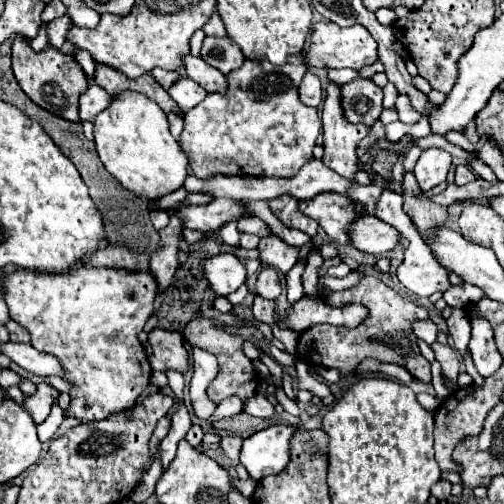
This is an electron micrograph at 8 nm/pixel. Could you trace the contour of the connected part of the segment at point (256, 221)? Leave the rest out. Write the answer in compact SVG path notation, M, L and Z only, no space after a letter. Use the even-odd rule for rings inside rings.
M243 216L243 218L240 218L238 229L242 233L256 233L260 238L271 234L267 224L256 216Z

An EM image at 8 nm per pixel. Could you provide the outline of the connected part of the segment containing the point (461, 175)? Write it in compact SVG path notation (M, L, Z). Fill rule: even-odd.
M457 166L457 170L455 170L455 184L463 186L463 184L467 184L471 180L475 180L475 174L471 172L471 168L469 166Z

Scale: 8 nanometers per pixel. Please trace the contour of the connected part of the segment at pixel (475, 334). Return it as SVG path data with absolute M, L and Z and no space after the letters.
M483 318L471 320L471 328L473 328L473 332L471 332L469 348L471 348L473 364L483 378L493 376L493 372L497 372L497 368L503 362L495 342L493 342L493 328Z

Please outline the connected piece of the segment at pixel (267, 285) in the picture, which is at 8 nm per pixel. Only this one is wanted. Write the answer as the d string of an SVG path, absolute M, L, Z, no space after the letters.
M263 268L257 276L257 282L253 286L253 294L267 298L267 300L277 300L281 294L281 280L275 268Z

